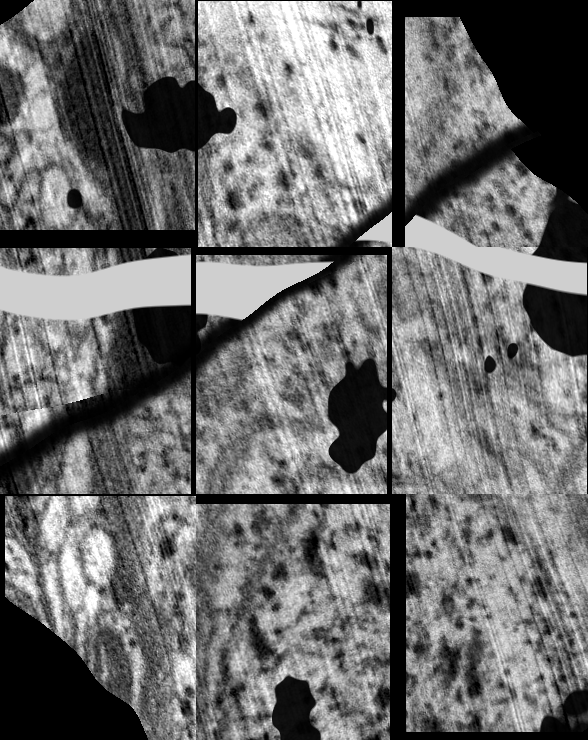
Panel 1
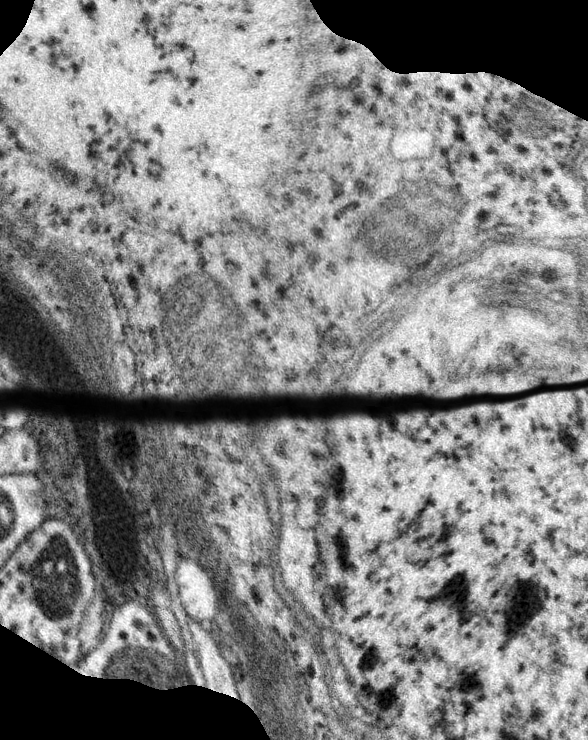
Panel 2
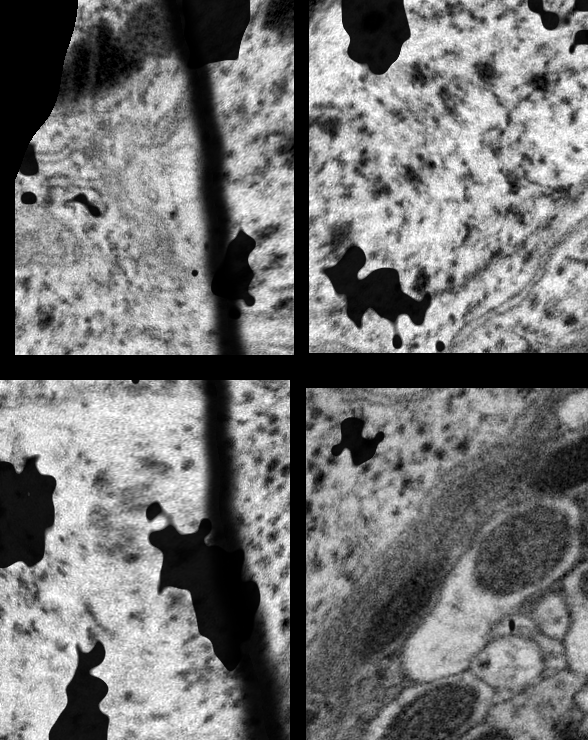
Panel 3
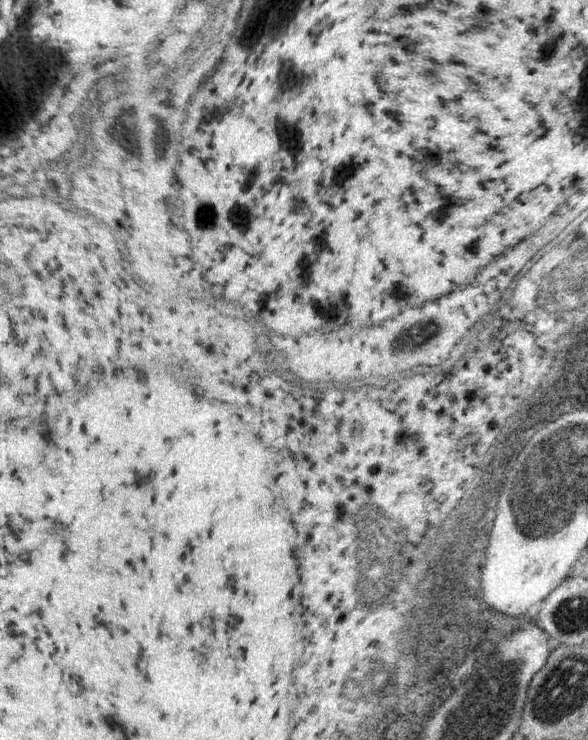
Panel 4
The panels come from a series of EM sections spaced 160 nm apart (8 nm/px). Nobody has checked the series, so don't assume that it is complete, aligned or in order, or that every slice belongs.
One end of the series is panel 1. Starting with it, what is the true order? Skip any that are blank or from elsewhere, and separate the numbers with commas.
1, 2, 3, 4

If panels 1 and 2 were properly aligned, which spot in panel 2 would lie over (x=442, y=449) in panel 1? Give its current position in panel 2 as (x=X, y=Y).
(x=460, y=342)

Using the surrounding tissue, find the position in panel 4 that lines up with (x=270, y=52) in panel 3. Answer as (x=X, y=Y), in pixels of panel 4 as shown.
(x=247, y=68)

